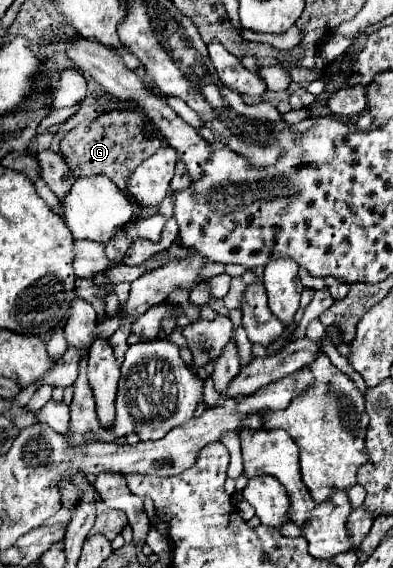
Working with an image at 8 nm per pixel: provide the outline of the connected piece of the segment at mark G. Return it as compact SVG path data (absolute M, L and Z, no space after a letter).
M137 109L101 113L89 125L81 123L61 139L61 155L75 179L107 175L123 193L127 191L127 179L133 167L143 163L159 147L161 139L157 135L147 135L147 121Z

